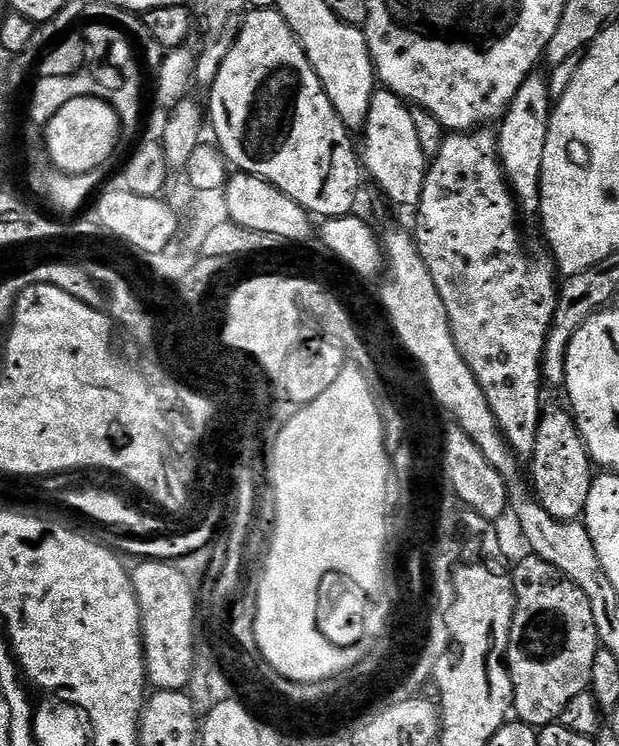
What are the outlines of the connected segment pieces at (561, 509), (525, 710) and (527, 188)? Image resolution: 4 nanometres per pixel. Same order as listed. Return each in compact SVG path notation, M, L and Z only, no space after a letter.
M567 407L543 409L538 426L538 442L534 442L530 464L530 488L542 507L559 520L580 520L586 510L586 498L594 479L594 465Z
M527 555L511 569L510 575L516 598L513 610L512 632L509 634L507 666L512 679L512 706L523 723L539 730L546 724L559 721L562 710L570 698L589 691L591 670L594 668L595 652L598 647L594 614L586 594L566 579L550 562L534 555Z
M533 74L522 82L518 94L514 94L514 102L510 102L508 111L498 124L498 150L500 151L500 165L504 168L504 176L512 188L519 207L528 212L535 213L540 207L540 179L542 178L542 154L546 154L546 134L552 121L554 111L554 98L548 89L548 81L543 75Z

